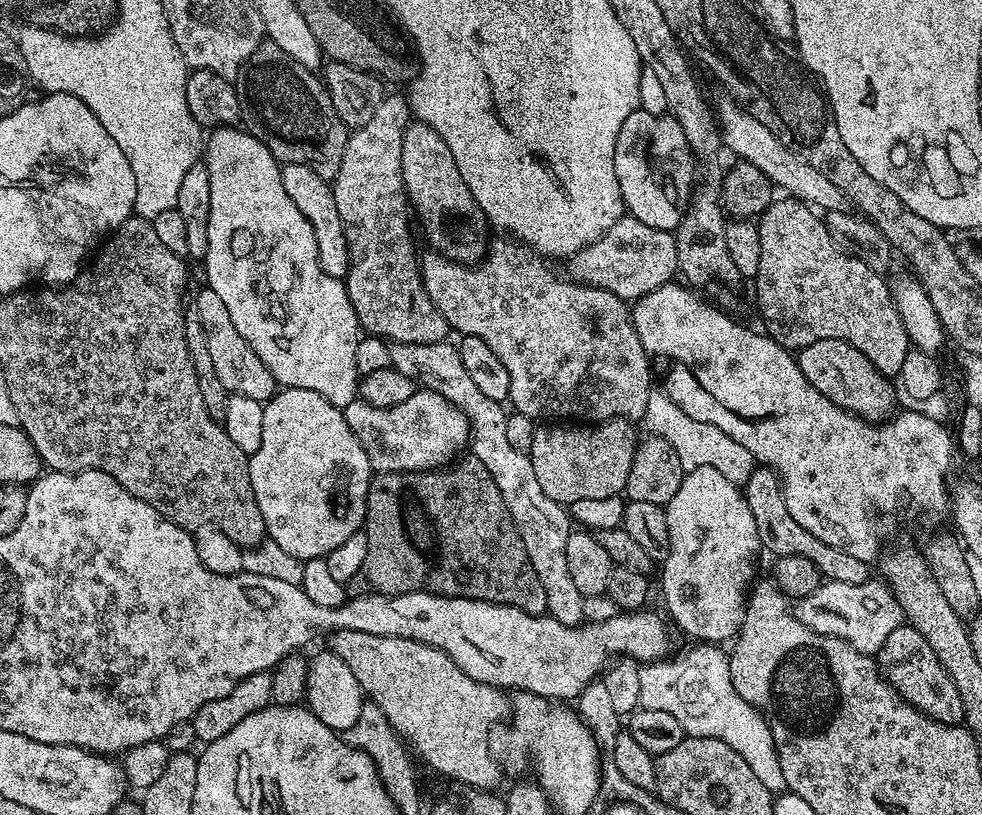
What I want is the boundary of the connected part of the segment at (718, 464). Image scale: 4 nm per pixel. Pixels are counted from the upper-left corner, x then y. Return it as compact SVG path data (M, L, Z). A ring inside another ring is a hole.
M653 390L650 394L642 423L649 435L664 437L674 446L685 471L709 465L720 474L726 474L726 478L730 478L730 482L737 486L747 485L753 474L754 461L746 446L738 446L738 442L734 442L730 434L722 434L722 430L710 426L709 423L693 420L662 390Z

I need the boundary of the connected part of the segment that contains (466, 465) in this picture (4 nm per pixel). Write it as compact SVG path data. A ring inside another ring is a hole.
M474 458L467 459L464 461L461 459L459 463L447 470L381 472L373 475L372 486L368 491L368 515L364 517L362 529L366 534L366 542L368 543L366 562L362 573L363 579L368 579L368 584L372 587L369 589L381 596L401 596L411 592L433 592L439 596L461 596L471 600L485 600L491 604L505 604L511 608L522 610L531 616L545 615L548 610L546 590L542 590L542 582L538 579L538 573L534 571L534 566L530 566L530 554L526 554L526 546L522 546L522 538L510 518L510 510L506 510L502 490L498 490L494 478L490 478L490 470L486 470L486 466L482 466L482 462L478 462Z

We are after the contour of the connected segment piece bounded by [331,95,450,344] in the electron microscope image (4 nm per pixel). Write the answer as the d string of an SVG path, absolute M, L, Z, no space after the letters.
M389 95L374 110L374 118L349 135L342 166L331 181L334 206L338 206L344 223L350 254L346 287L354 314L367 335L397 344L443 344L450 329L424 289L422 264L418 256L416 260L408 229L410 201L400 171L402 142L409 123L407 99Z

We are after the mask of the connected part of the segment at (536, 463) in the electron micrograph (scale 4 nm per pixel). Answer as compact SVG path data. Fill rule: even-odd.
M613 418L600 423L595 426L588 426L592 428L583 428L583 423L576 422L573 428L567 428L567 423L564 422L552 422L549 428L543 428L544 426L537 427L534 438L532 439L532 451L530 453L532 457L532 465L534 466L534 474L538 478L538 483L542 486L542 494L546 494L546 498L550 498L556 504L563 504L565 506L570 506L574 502L579 502L580 500L589 498L610 498L611 496L620 496L623 493L626 482L630 478L630 466L634 462L634 454L636 453L636 446L638 443L638 435L631 428L629 421L624 418Z

